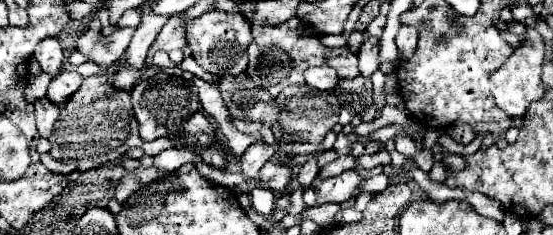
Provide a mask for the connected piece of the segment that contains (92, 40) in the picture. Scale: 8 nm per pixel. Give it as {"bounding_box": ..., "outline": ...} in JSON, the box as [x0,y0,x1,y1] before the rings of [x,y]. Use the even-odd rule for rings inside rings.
{"bounding_box":[77,27,135,67],"outline":[[[123,27],[123,29],[115,29],[111,35],[107,37],[99,37],[99,33],[87,31],[77,39],[77,51],[85,53],[89,57],[89,61],[99,63],[103,67],[111,65],[113,61],[119,61],[119,57],[123,55],[123,51],[127,49],[131,37],[133,37],[135,29],[133,27]]]}

